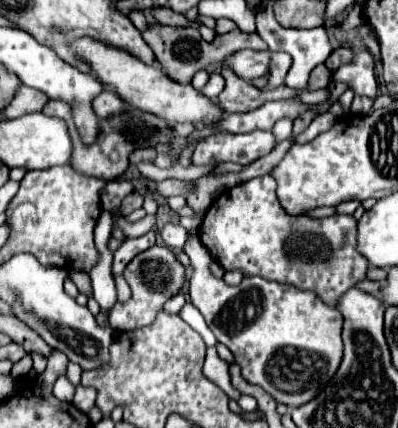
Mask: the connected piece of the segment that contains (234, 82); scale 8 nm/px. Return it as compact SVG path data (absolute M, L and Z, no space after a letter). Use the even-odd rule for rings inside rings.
M223 67L221 75L225 77L225 89L223 93L217 97L217 103L223 107L225 113L245 113L245 111L253 111L257 107L261 107L267 101L275 101L275 99L291 99L293 95L299 95L303 91L299 89L291 89L287 85L281 85L277 89L257 89L255 85L251 85L249 81L237 77L233 71L229 71L227 67Z

